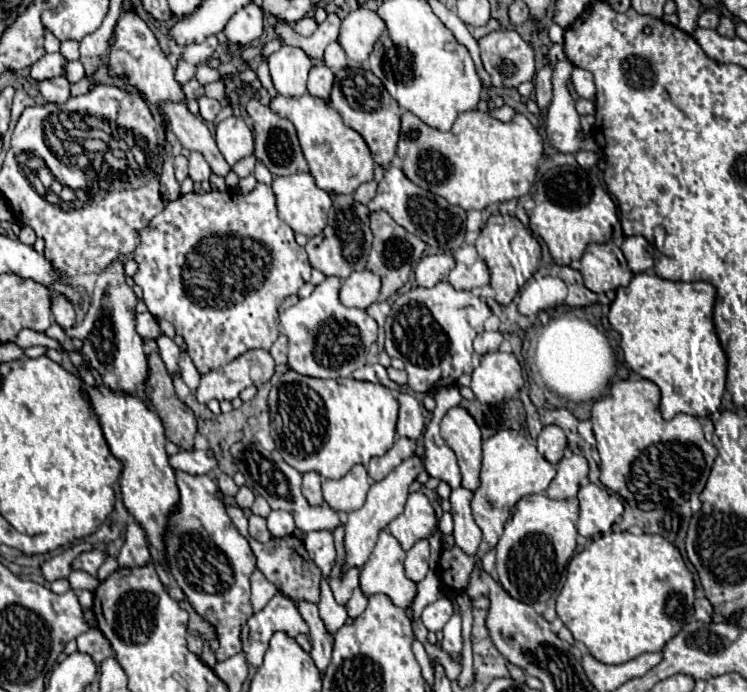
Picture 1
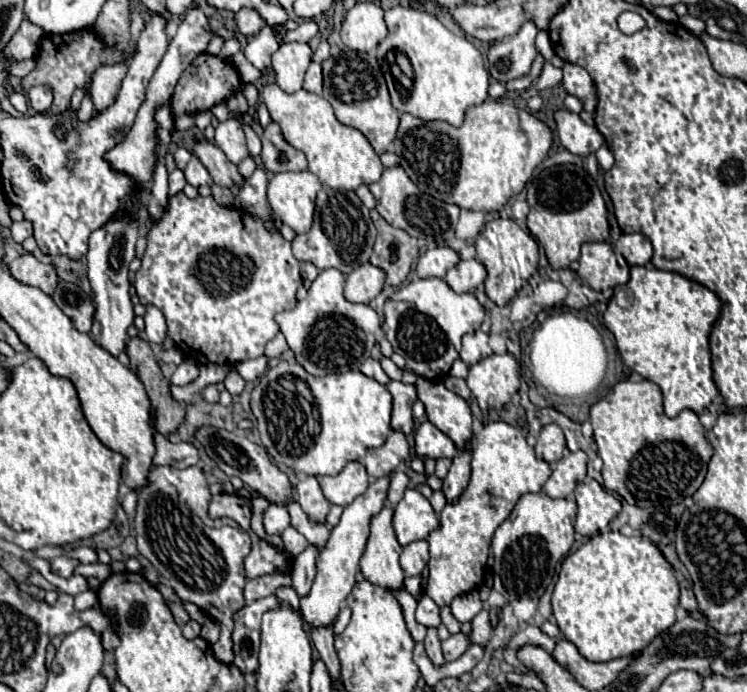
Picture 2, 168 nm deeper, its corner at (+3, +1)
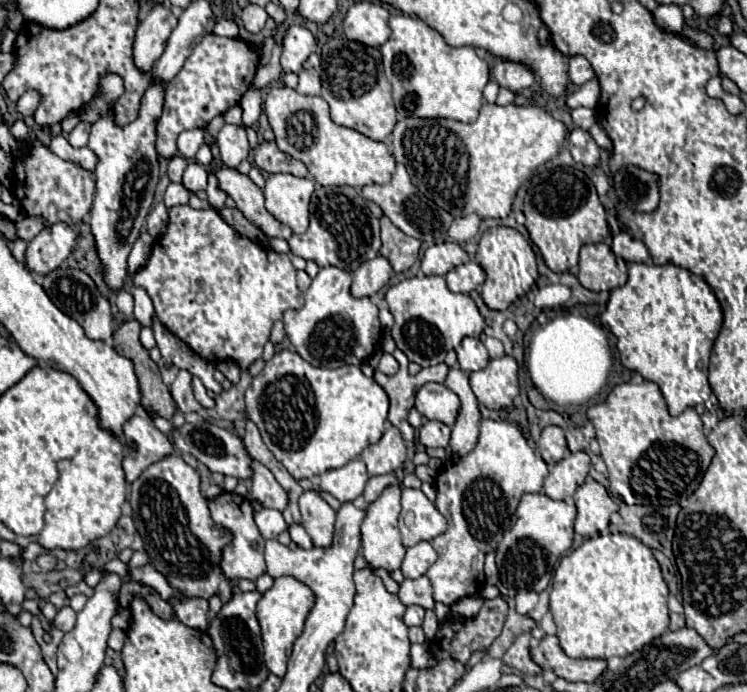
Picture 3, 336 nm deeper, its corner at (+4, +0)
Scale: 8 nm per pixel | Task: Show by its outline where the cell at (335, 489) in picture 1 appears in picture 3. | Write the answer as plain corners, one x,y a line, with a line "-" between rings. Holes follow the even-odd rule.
352,460
342,468
326,470
320,474
320,488
340,502
356,500
368,482
366,466
362,460

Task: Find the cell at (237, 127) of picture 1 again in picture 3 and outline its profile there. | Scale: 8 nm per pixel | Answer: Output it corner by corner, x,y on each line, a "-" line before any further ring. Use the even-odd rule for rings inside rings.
226,124
216,136
216,140
220,146
220,158
230,168
236,168
250,154
250,144
248,144
244,126

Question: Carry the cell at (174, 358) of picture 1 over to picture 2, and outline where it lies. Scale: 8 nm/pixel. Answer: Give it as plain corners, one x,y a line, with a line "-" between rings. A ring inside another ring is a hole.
147,305
143,319
145,319
145,335
149,343
163,343
163,339
167,337
167,325
163,313
155,305

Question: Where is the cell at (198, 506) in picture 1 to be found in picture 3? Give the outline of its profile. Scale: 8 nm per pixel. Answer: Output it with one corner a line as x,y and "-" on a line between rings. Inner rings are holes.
172,454
152,466
148,466
138,480
130,486
130,504
134,510
134,524
138,528
138,534
142,536
144,550
148,554
150,564
164,574
164,578
170,582
172,588
182,592
188,598
204,598
210,600
212,596
220,596
222,602
228,602
232,598
232,582
224,578
224,572
220,570
220,554
228,542
232,542
232,534
228,530
216,526
212,522
212,516
208,512
208,500
204,498
200,490
200,476
198,472
188,466
178,454

